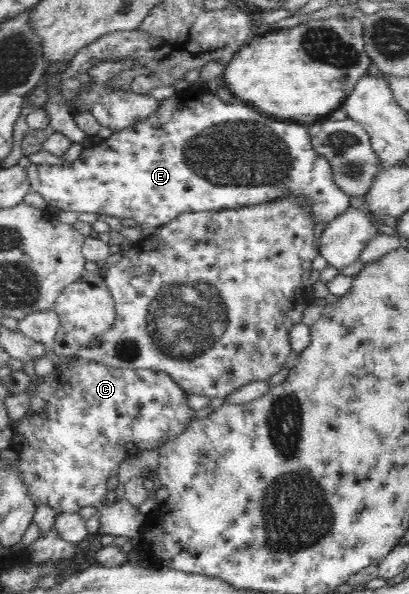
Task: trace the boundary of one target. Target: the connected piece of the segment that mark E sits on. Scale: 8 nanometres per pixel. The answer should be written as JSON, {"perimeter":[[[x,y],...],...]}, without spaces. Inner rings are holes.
{"perimeter":[[[190,86],[176,92],[169,98],[159,101],[157,109],[151,113],[151,116],[144,118],[142,121],[137,120],[133,126],[112,133],[110,137],[102,139],[100,143],[92,147],[83,148],[78,159],[74,160],[70,165],[28,163],[25,164],[25,169],[27,169],[27,177],[29,177],[29,183],[31,183],[31,190],[39,192],[50,206],[55,206],[59,211],[96,213],[97,215],[105,215],[117,219],[133,219],[137,223],[137,227],[147,229],[161,227],[184,213],[221,211],[230,208],[238,209],[247,205],[266,203],[279,197],[283,198],[285,195],[301,195],[303,199],[307,199],[307,203],[311,207],[312,216],[314,217],[313,226],[318,222],[329,223],[331,220],[335,220],[337,216],[341,216],[347,208],[351,207],[349,203],[350,196],[345,194],[339,188],[339,185],[335,183],[329,161],[313,149],[311,135],[309,135],[309,132],[303,126],[299,126],[299,124],[287,124],[287,122],[277,122],[273,118],[267,118],[267,116],[259,114],[257,110],[253,110],[251,105],[247,106],[247,103],[235,96],[232,96],[229,102],[224,102],[217,95],[208,93],[205,87]]]}

